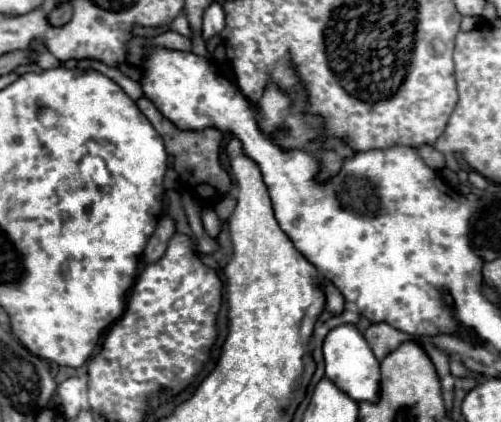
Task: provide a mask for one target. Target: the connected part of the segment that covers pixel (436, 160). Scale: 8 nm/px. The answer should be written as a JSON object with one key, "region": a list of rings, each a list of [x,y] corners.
{"region":[[[422,146],[418,152],[420,152],[420,156],[426,160],[426,164],[428,164],[430,168],[434,168],[434,170],[442,170],[442,168],[444,168],[444,156],[442,156],[436,148],[432,148],[432,146]]]}

